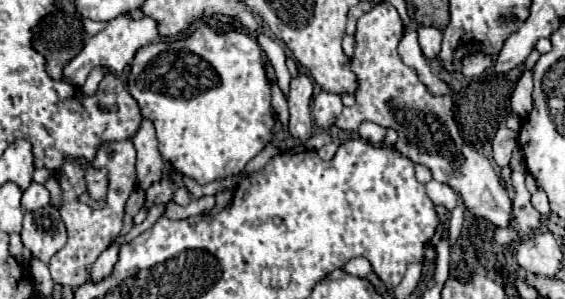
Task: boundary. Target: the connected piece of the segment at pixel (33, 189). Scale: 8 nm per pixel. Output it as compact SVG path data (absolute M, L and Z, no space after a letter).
M33 182L33 184L23 192L21 204L23 204L23 210L25 210L25 212L39 210L39 208L47 206L47 204L49 204L49 192L47 192L47 188L45 188L43 184Z

